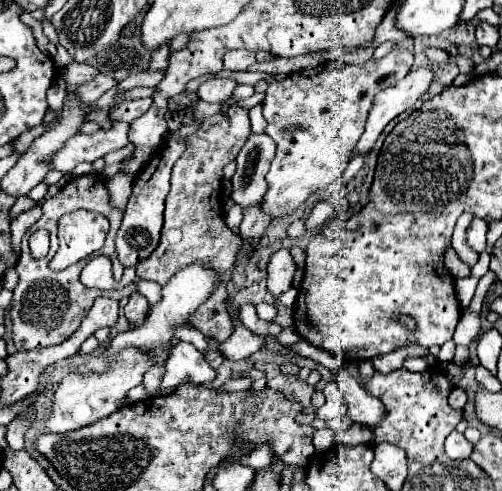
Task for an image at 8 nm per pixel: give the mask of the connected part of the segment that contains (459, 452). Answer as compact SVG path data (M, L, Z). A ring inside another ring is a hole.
M452 431L452 433L446 437L446 453L448 453L450 459L454 459L454 461L468 459L468 457L470 457L470 451L472 451L472 443L466 441L462 433Z

